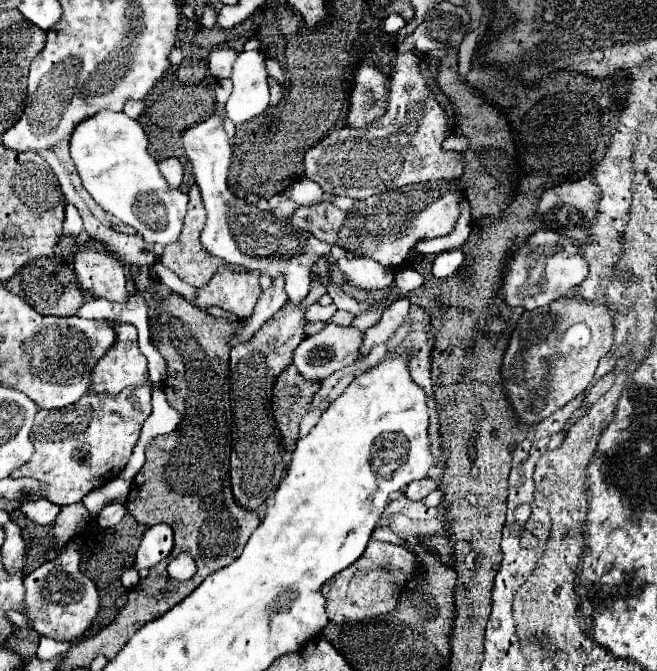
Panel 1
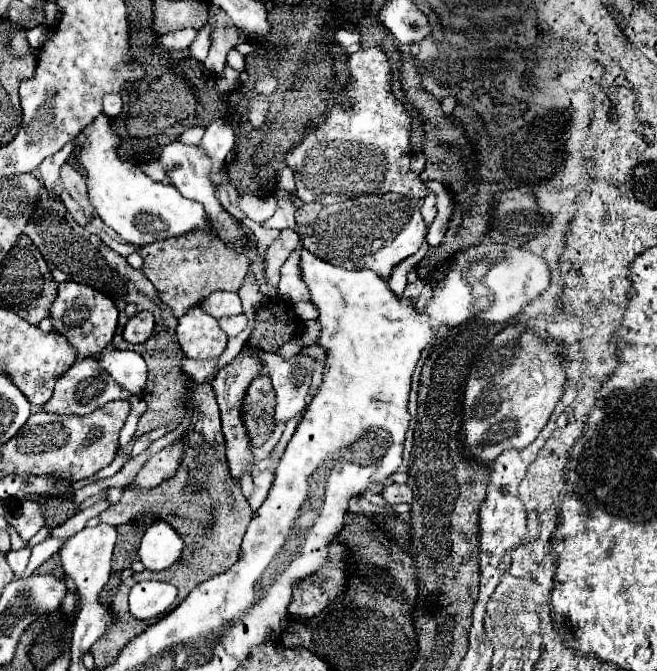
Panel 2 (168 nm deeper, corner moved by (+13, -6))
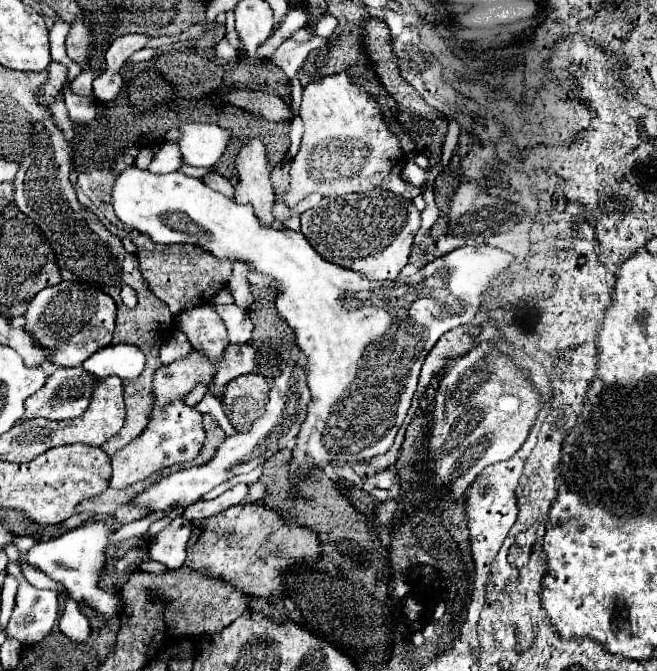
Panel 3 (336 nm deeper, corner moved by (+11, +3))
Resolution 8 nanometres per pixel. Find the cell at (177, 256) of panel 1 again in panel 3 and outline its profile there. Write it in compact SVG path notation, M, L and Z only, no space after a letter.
M139 234L135 240L139 268L153 294L163 300L173 314L187 310L191 306L209 304L211 298L227 288L231 280L231 260L219 260L201 246L191 244L157 244L147 234Z

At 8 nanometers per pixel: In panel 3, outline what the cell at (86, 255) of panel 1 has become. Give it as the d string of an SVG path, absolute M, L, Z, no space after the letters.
M63 280L57 286L43 288L29 304L25 312L27 324L25 328L43 344L57 354L53 356L53 364L57 366L81 366L91 354L99 348L111 344L111 334L115 328L117 306L111 296L101 290L83 286L73 280Z

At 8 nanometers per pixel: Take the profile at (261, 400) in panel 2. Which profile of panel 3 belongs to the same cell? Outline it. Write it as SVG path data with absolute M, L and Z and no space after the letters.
M257 372L243 374L225 386L223 410L237 432L245 432L265 412L269 380Z

